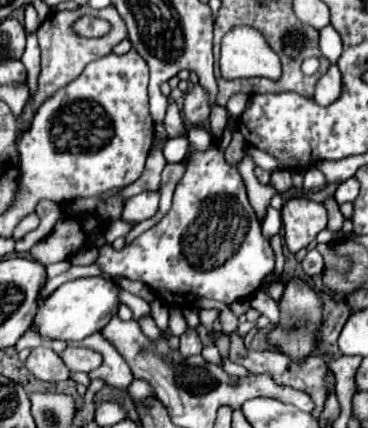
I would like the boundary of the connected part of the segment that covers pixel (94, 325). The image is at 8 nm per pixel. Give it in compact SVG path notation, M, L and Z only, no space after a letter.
M88 276L64 282L58 290L52 292L50 298L40 302L38 314L34 318L34 326L38 332L50 340L84 340L86 336L100 332L112 316L118 314L120 306L120 284L114 278L104 276Z

